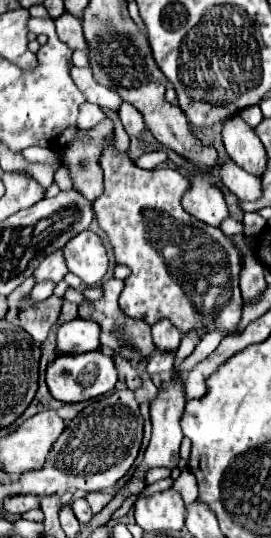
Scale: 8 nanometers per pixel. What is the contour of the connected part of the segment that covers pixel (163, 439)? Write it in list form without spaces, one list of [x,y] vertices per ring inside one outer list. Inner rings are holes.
[[[176,379],[164,381],[164,391],[158,393],[158,397],[152,401],[150,405],[150,417],[152,417],[152,439],[150,445],[144,453],[142,463],[136,467],[130,483],[124,487],[124,491],[120,491],[116,497],[120,501],[124,501],[130,495],[136,495],[142,491],[142,483],[144,483],[144,475],[154,469],[154,467],[166,467],[166,469],[174,469],[178,467],[178,449],[180,449],[180,441],[182,441],[182,429],[180,429],[180,417],[184,411],[184,391],[182,391],[182,383],[176,383]]]

